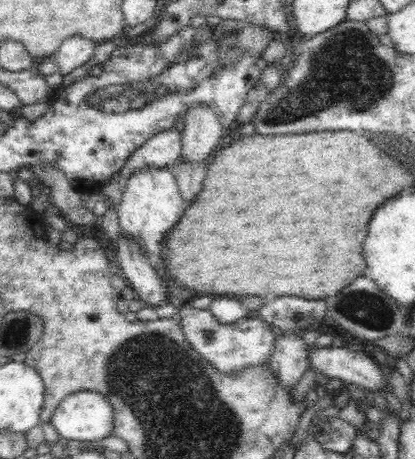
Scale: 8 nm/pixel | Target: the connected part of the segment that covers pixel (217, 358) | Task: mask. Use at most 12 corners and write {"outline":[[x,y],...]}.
{"outline":[[178,308],[183,336],[217,372],[270,363],[276,335],[261,318],[222,324]]}

